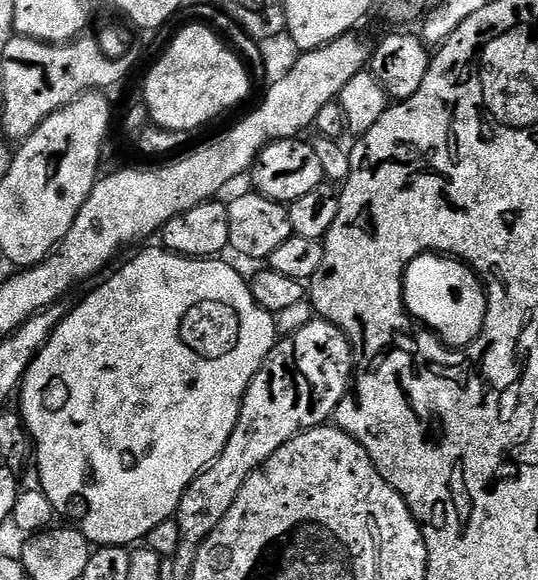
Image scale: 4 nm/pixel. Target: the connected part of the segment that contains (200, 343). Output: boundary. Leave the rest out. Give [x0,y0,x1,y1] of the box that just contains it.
[19,248,279,547]

